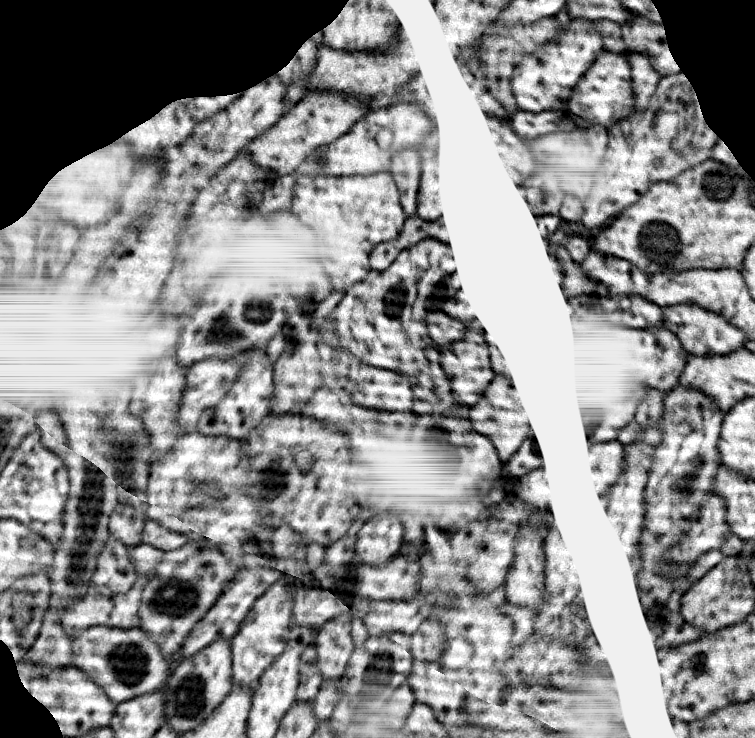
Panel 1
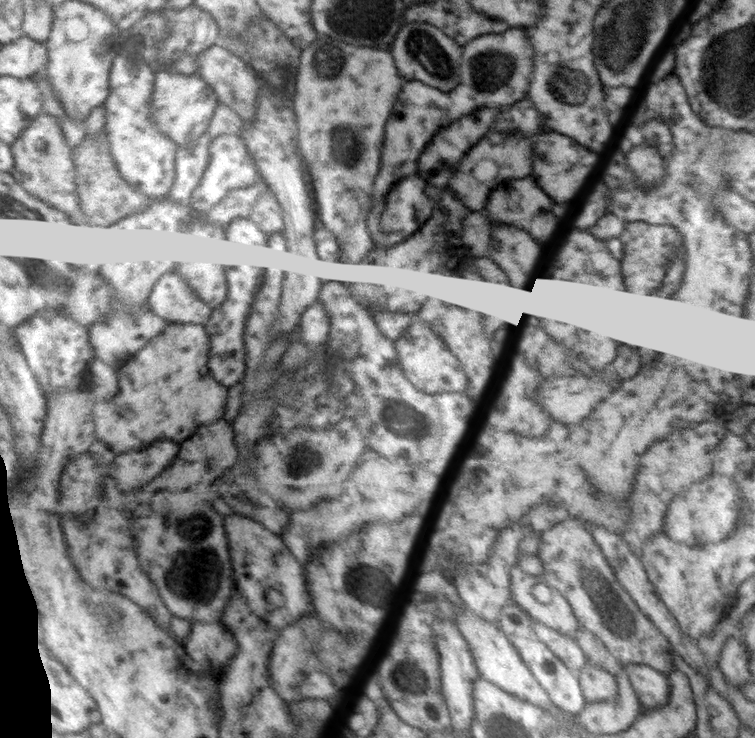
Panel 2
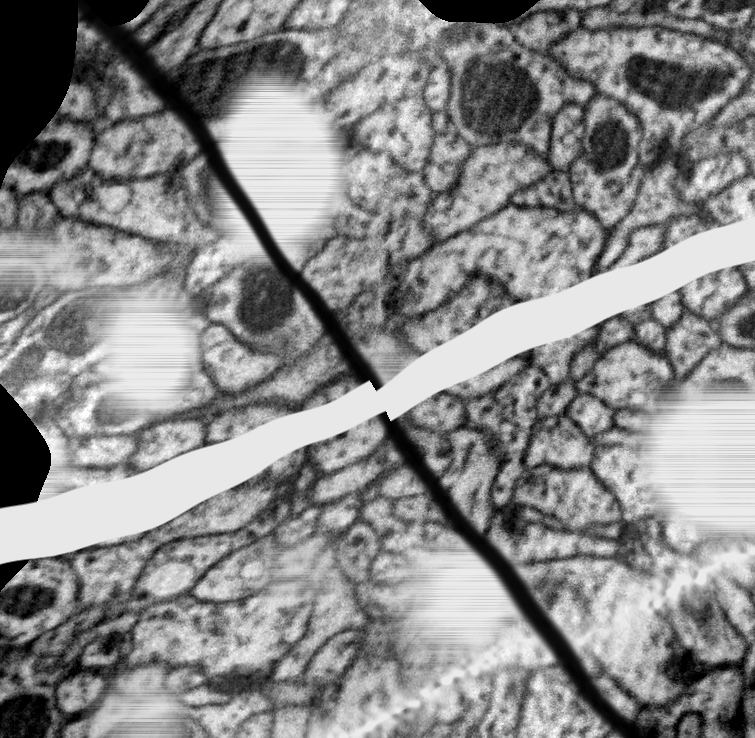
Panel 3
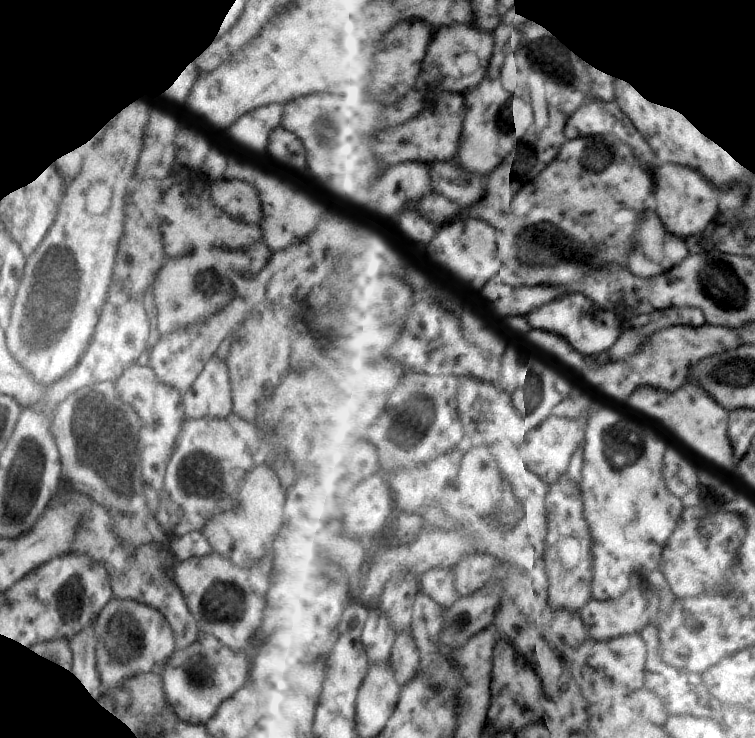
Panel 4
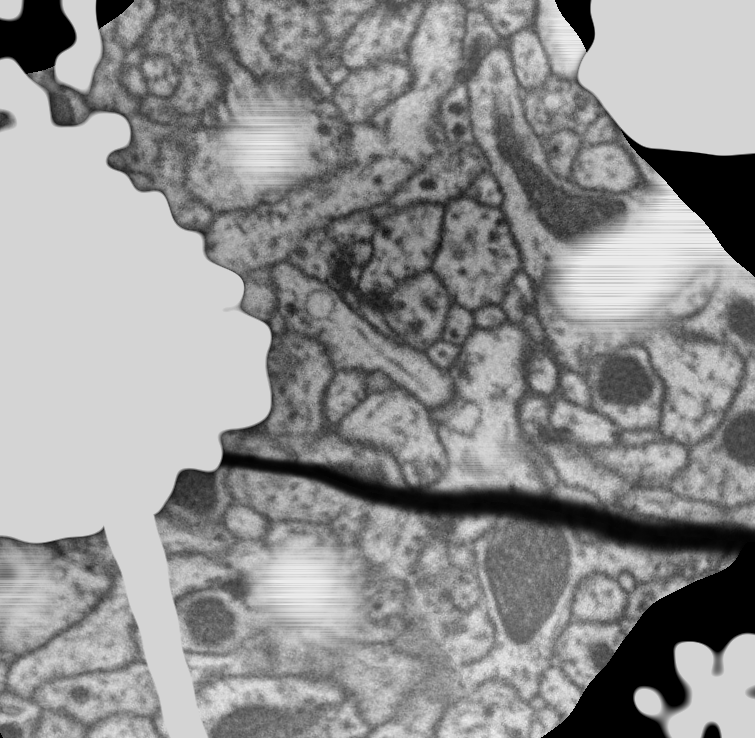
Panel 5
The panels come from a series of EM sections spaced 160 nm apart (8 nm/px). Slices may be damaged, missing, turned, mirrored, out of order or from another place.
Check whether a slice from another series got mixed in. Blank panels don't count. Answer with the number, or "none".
none

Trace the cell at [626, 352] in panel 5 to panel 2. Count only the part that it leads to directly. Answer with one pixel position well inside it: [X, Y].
[230, 166]

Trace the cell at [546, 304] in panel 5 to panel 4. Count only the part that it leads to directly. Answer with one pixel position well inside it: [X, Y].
[447, 176]

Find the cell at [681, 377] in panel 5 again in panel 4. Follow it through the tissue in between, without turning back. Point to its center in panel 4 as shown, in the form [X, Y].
[458, 57]

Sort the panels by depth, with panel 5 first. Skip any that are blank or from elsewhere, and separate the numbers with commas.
5, 3, 4, 1, 2

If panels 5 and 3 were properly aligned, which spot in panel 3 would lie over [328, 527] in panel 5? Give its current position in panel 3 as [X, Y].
[344, 236]

